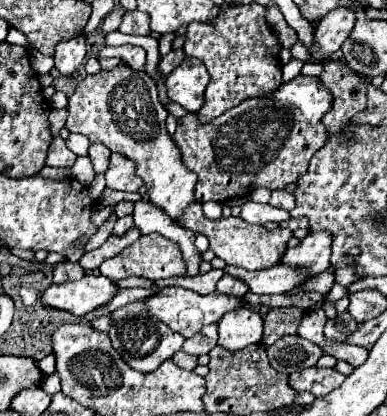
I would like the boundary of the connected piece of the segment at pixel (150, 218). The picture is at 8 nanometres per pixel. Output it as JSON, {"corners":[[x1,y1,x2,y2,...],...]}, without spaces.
{"corners":[[143,200,135,203,133,219,135,219,135,227,141,229,142,235,155,232,171,239,171,241,175,241,175,243,179,243,181,253,185,255,187,275,197,275,201,255,193,247,193,231,179,227,177,223,173,223,169,219,169,215,165,215,165,211,157,211,157,207,153,207,151,203,145,203]]}

